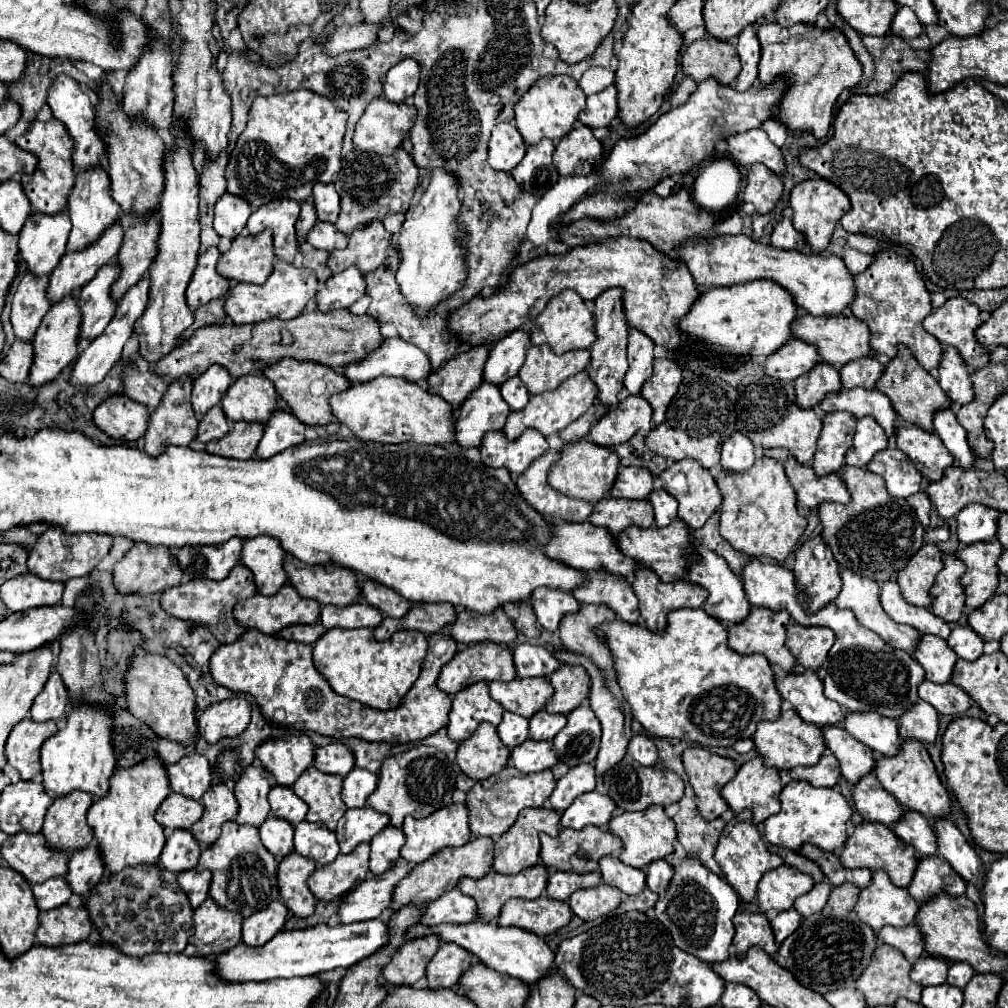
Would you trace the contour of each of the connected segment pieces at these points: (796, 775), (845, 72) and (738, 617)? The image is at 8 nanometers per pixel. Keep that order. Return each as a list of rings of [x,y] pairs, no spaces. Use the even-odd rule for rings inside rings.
[[[827,750],[821,756],[819,764],[809,766],[809,768],[797,766],[795,770],[791,770],[791,776],[793,780],[805,780],[813,786],[835,786],[841,772],[839,772],[839,762],[833,758],[833,752]]]
[[[777,22],[761,24],[757,36],[761,42],[761,84],[771,84],[777,76],[787,76],[791,80],[791,86],[781,100],[781,114],[777,120],[785,122],[791,130],[809,130],[817,138],[823,138],[833,120],[833,104],[837,96],[845,88],[853,88],[863,76],[863,66],[853,54],[847,38],[837,36],[835,28],[821,30],[813,24],[781,28]]]
[[[697,546],[697,552],[701,556],[701,562],[691,564],[689,570],[687,570],[687,576],[689,576],[691,582],[695,582],[695,584],[699,584],[699,586],[709,590],[709,598],[705,600],[703,610],[707,614],[711,614],[713,618],[717,618],[717,620],[723,618],[721,622],[729,622],[729,624],[743,622],[749,616],[749,612],[751,612],[751,604],[747,600],[747,594],[745,594],[741,578],[735,576],[733,570],[729,570],[729,564],[719,554],[713,554],[705,546]]]

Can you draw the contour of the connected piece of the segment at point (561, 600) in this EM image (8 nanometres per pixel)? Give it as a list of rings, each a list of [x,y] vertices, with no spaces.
[[[537,590],[531,596],[533,600],[533,610],[537,614],[539,624],[547,632],[555,632],[559,628],[559,622],[567,614],[575,614],[581,606],[569,592],[561,590]]]

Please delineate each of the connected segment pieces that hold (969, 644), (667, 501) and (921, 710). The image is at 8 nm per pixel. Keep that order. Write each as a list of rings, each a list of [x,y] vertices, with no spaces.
[[[955,626],[947,644],[963,660],[977,660],[983,654],[983,640],[969,626]]]
[[[653,490],[653,494],[649,496],[653,510],[655,510],[655,524],[657,526],[667,526],[669,522],[673,522],[677,518],[677,500],[673,496],[669,496],[665,490]]]
[[[919,700],[909,712],[899,718],[899,736],[903,740],[919,740],[933,744],[939,732],[939,714],[937,710]]]

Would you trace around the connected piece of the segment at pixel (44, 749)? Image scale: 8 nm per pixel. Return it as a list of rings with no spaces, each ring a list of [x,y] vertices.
[[[73,706],[65,728],[57,730],[41,746],[43,786],[53,796],[63,796],[71,790],[83,790],[95,798],[105,796],[115,764],[113,746],[109,746],[109,710],[97,710],[97,706]]]

